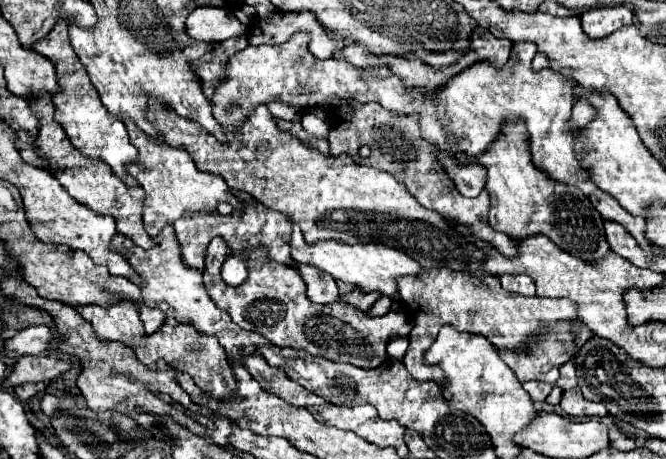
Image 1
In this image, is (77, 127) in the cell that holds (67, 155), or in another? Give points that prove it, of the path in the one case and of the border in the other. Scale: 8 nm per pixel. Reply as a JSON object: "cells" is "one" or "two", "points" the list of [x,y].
{"cells":"two","points":[[51,96],[55,107],[55,118],[63,127],[68,139],[70,139],[70,143],[82,155],[108,164],[112,168],[112,173],[118,177]]}

